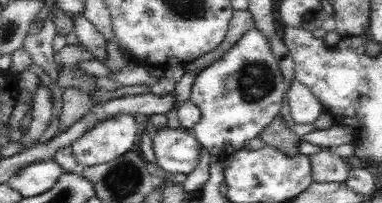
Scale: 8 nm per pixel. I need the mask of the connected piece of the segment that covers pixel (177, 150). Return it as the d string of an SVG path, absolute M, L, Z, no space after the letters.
M168 126L156 130L153 150L158 166L169 173L191 173L199 163L201 149L193 132Z

